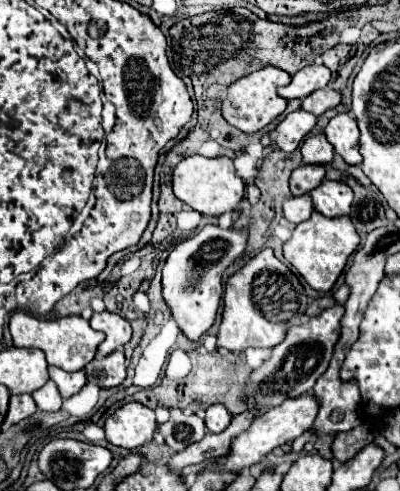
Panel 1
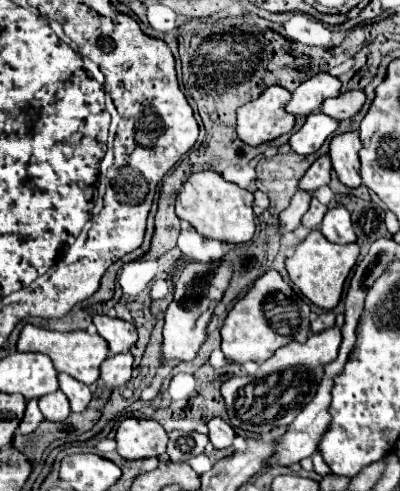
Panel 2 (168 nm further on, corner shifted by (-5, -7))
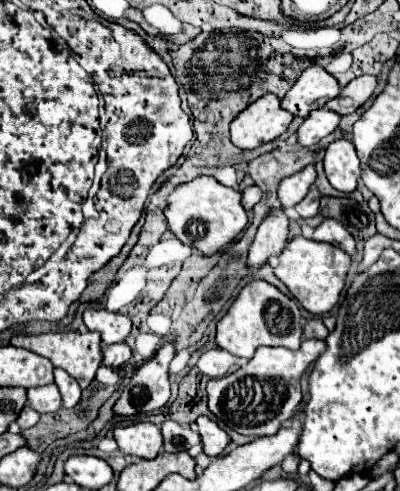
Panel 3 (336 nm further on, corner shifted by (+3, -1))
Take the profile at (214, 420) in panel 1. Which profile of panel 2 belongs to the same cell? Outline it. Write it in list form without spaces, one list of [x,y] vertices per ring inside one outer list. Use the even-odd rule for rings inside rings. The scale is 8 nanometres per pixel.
[[[212,418],[208,422],[208,436],[210,436],[210,442],[214,448],[228,448],[234,440],[234,430],[226,420]]]

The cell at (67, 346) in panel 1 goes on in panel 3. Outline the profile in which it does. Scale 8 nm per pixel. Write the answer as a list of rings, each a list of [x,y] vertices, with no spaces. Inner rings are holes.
[[[54,332],[54,334],[36,334],[36,336],[26,336],[26,334],[14,334],[12,336],[12,346],[26,348],[30,352],[36,352],[44,358],[48,358],[56,368],[66,370],[72,378],[78,380],[82,388],[88,388],[90,382],[96,376],[96,370],[102,362],[102,348],[100,348],[100,334],[96,332]]]

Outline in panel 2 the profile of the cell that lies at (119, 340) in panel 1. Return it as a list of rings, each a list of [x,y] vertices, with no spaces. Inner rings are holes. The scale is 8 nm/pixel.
[[[98,314],[98,316],[94,316],[94,324],[98,328],[98,334],[108,342],[110,354],[128,352],[138,340],[136,326],[120,320],[120,318],[110,318],[106,314]]]

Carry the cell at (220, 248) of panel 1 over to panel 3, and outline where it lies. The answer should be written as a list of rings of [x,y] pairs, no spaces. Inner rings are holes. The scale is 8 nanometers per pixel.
[[[172,342],[164,344],[160,352],[142,364],[132,380],[124,386],[120,398],[114,404],[116,416],[134,416],[146,414],[162,408],[170,398],[170,382],[168,382],[168,364],[174,358]]]

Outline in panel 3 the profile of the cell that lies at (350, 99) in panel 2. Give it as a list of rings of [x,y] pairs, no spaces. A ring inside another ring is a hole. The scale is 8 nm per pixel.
[[[364,74],[364,76],[358,76],[354,78],[348,86],[342,88],[340,96],[330,100],[326,104],[328,110],[334,110],[338,114],[352,114],[356,112],[362,104],[368,102],[368,98],[374,94],[376,90],[376,84],[378,84],[378,76],[370,76],[370,74]]]

